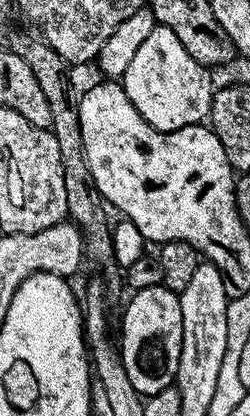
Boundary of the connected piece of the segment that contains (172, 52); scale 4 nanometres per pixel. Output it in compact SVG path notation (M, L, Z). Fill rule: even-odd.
M153 26L150 36L138 47L122 85L137 112L161 132L201 125L211 115L214 85L205 66L194 60L181 40L168 27Z

